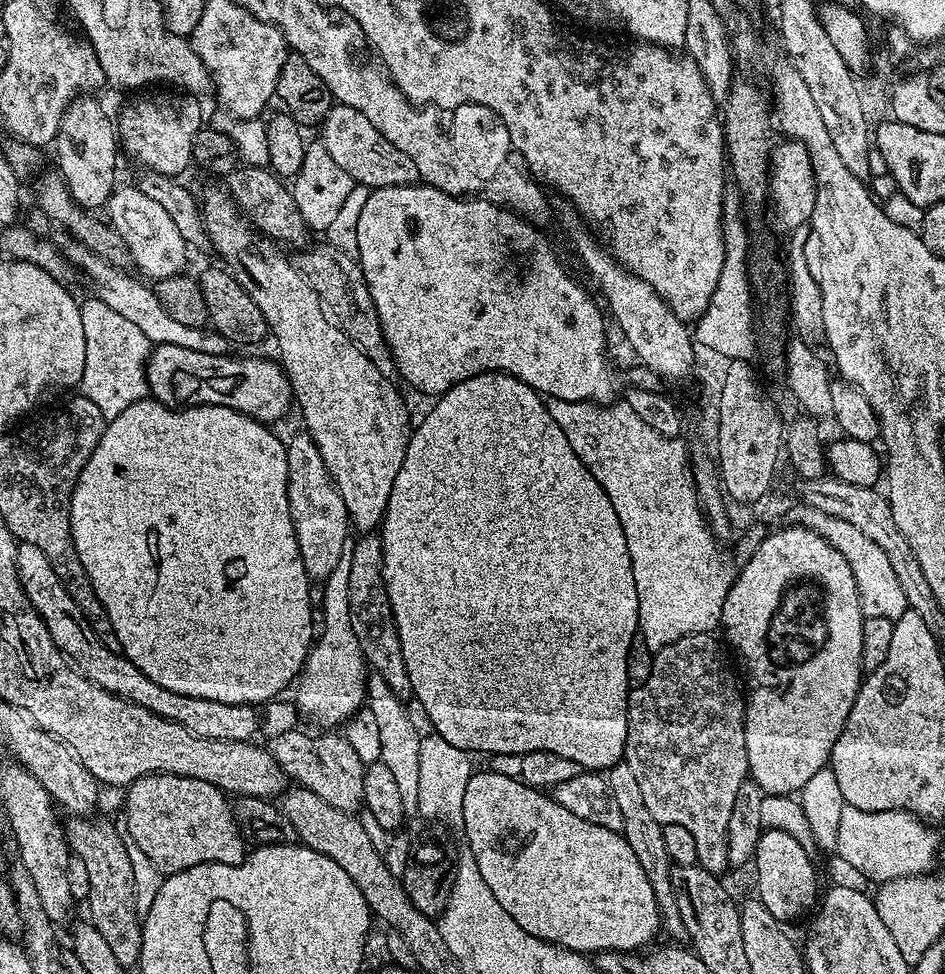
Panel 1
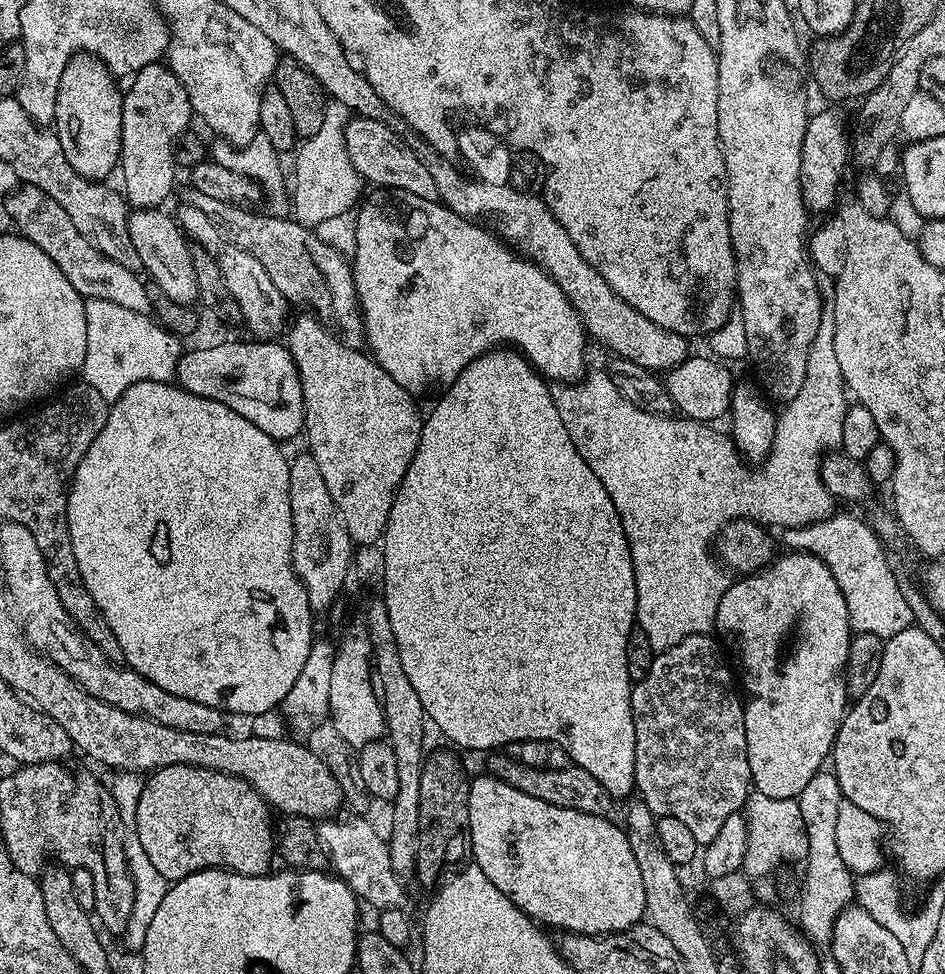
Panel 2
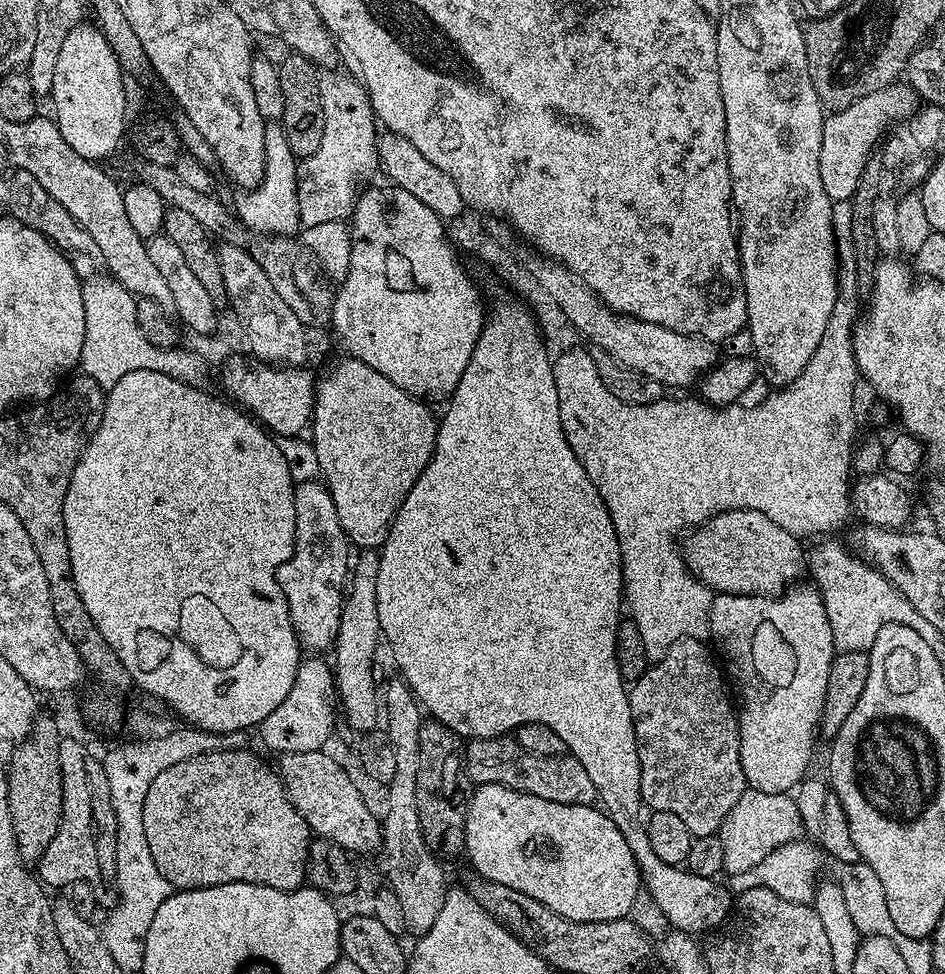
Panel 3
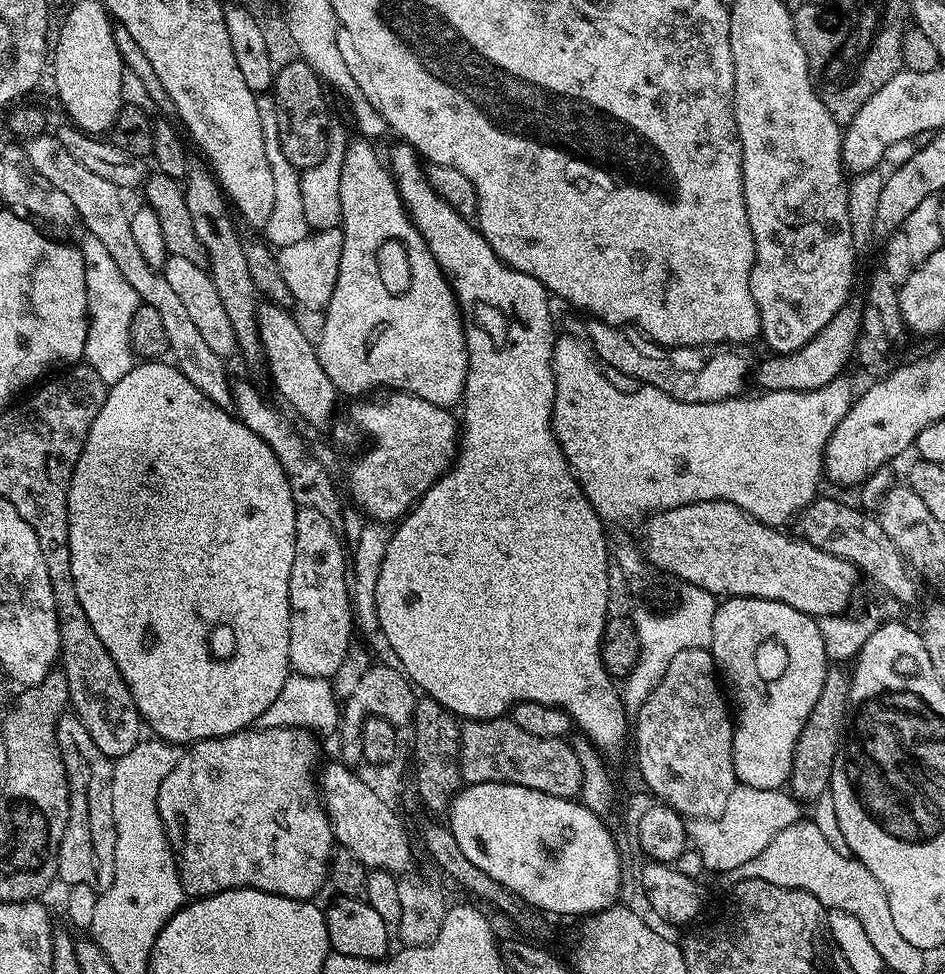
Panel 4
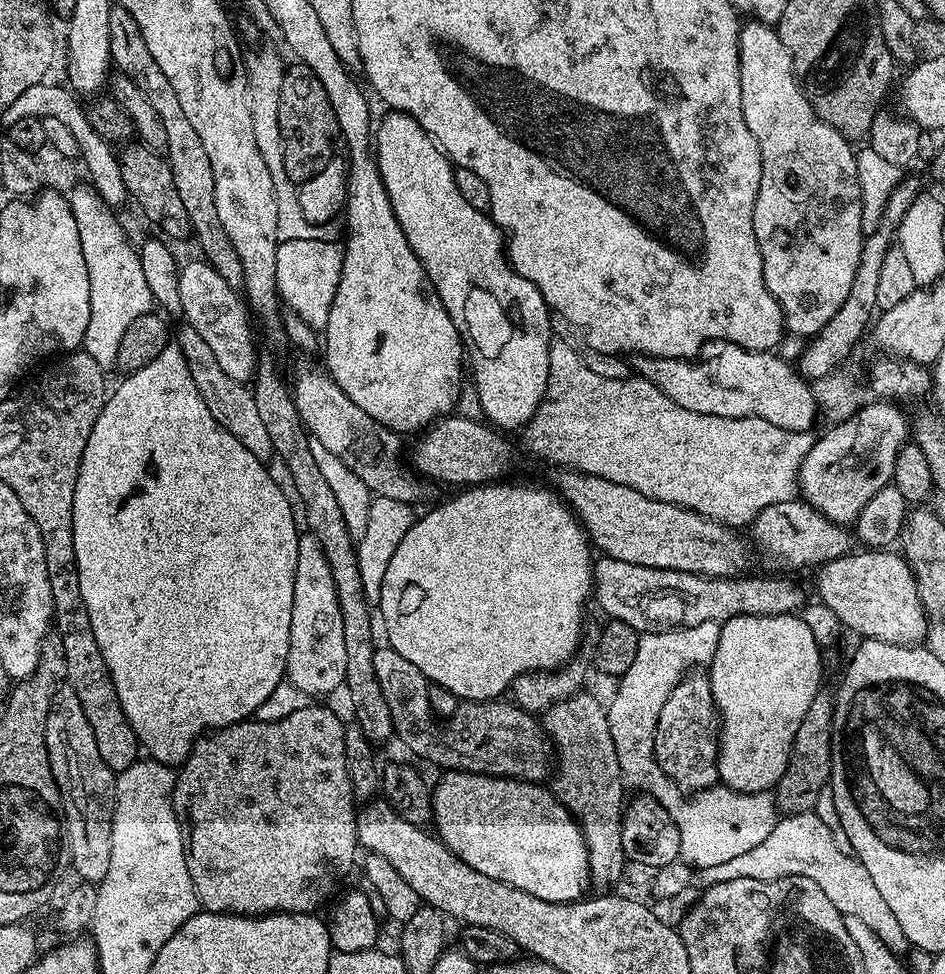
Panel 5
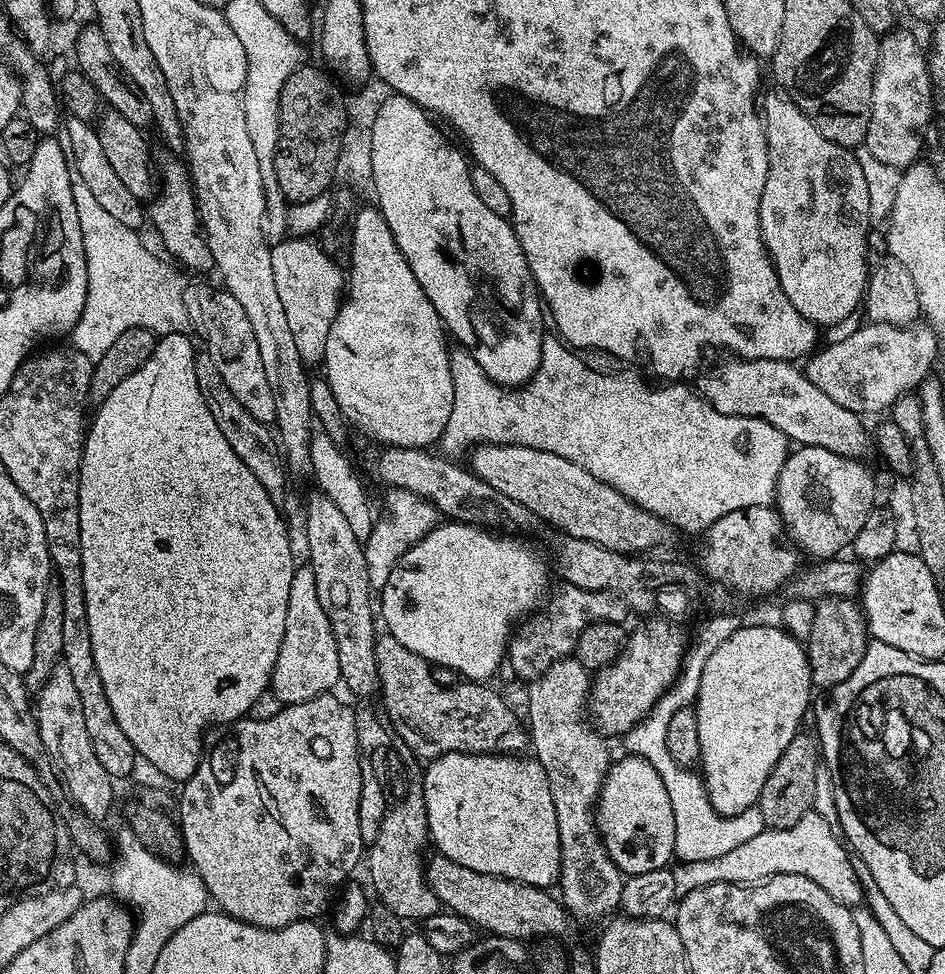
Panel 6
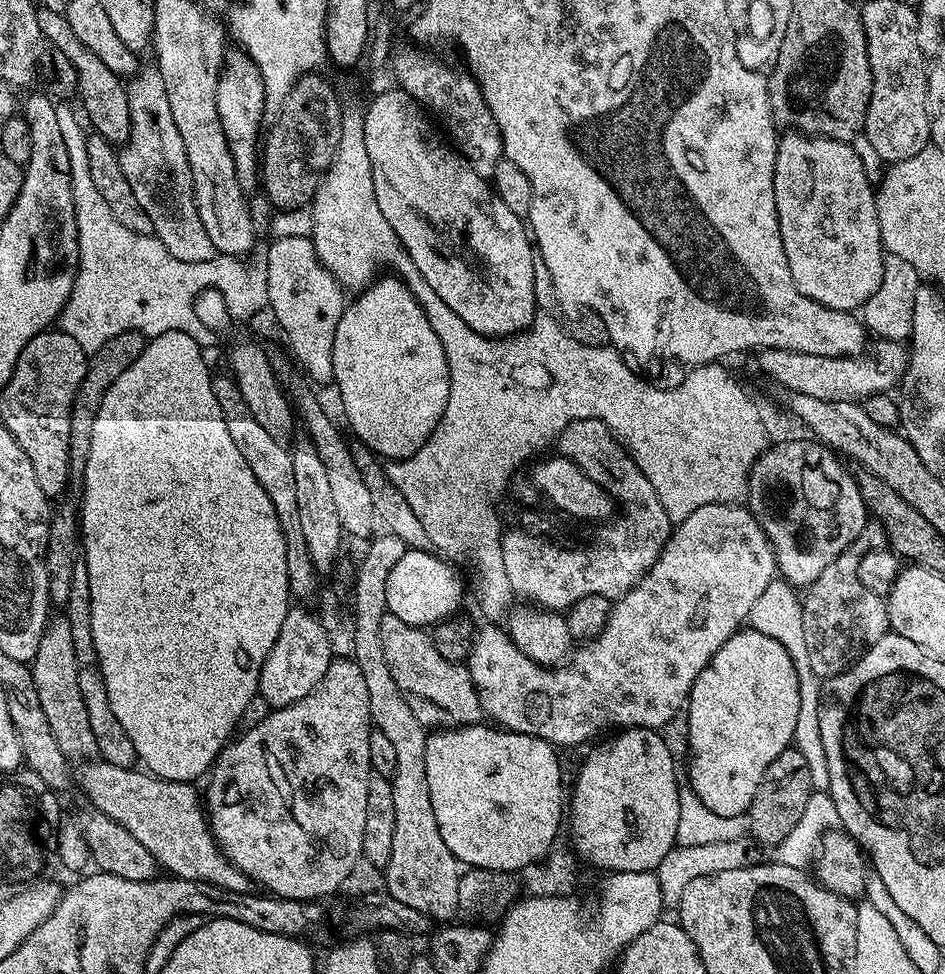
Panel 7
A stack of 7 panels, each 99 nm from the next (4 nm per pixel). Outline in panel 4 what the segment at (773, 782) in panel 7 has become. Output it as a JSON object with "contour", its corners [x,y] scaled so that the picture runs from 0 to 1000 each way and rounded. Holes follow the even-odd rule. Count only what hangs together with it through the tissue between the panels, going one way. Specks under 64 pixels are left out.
{"contour":[[[877,684],[874,696],[870,696],[870,709],[866,713],[866,721],[861,721],[861,729],[857,729],[857,737],[853,737],[853,745],[849,745],[849,754],[844,754],[838,790],[834,796],[832,809],[838,820],[843,823],[862,823],[870,814],[877,812],[883,778],[893,758],[901,703],[902,691],[893,684]]]}

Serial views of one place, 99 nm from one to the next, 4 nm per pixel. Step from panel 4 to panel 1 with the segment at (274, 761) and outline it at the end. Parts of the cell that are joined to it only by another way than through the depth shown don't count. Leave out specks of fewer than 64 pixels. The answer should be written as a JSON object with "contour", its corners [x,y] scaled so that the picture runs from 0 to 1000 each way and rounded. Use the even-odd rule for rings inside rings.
{"contour":[[[163,795],[151,797],[134,806],[135,818],[131,821],[130,849],[138,852],[142,864],[154,876],[154,881],[174,899],[183,899],[201,889],[215,887],[254,887],[260,878],[260,863],[254,857],[250,847],[250,838],[246,834],[242,818],[233,809],[210,799],[193,799],[184,795]]]}

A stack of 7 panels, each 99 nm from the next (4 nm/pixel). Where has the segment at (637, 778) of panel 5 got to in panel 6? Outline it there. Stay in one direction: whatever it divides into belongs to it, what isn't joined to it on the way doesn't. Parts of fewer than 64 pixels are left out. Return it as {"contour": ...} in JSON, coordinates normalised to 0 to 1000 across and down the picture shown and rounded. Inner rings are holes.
{"contour":[[[760,630],[754,637],[749,637],[741,645],[737,653],[737,662],[727,666],[724,675],[724,684],[720,692],[707,709],[688,729],[681,739],[676,739],[671,746],[661,752],[658,763],[663,771],[671,776],[684,778],[705,806],[705,815],[709,815],[709,828],[713,828],[713,879],[720,885],[747,885],[747,881],[761,881],[777,873],[777,869],[785,869],[785,864],[794,864],[801,856],[806,856],[811,849],[804,841],[803,829],[785,832],[780,838],[762,838],[751,823],[749,813],[745,810],[742,794],[729,791],[725,785],[719,784],[705,766],[705,749],[709,747],[709,737],[719,727],[731,724],[739,713],[739,704],[743,700],[743,688],[747,688],[747,680],[751,680],[751,671],[764,663],[772,655],[770,650],[770,630]]]}

